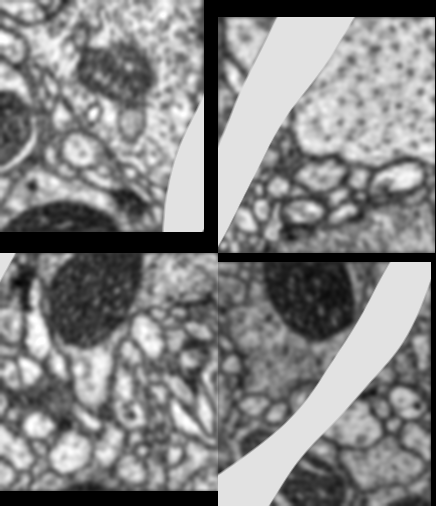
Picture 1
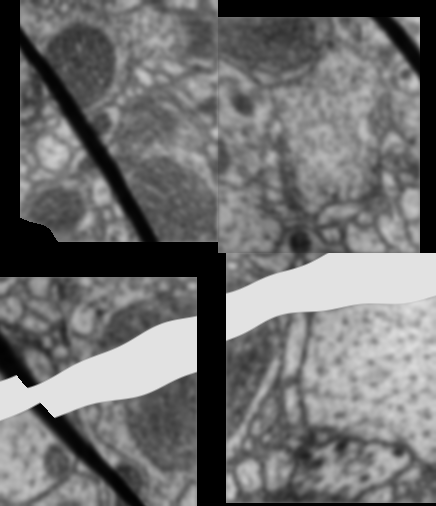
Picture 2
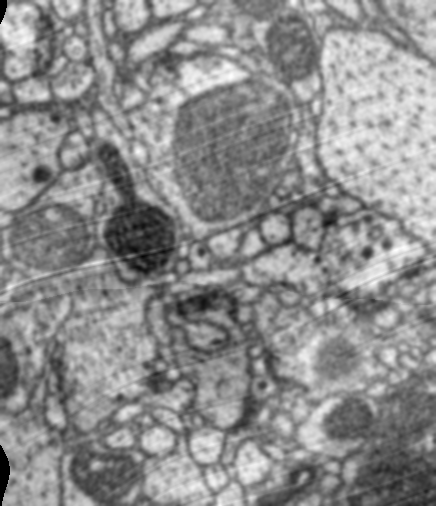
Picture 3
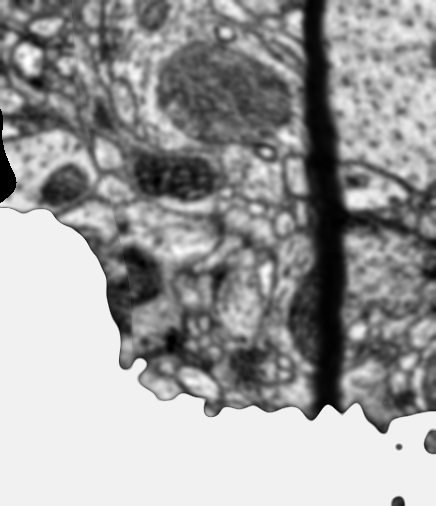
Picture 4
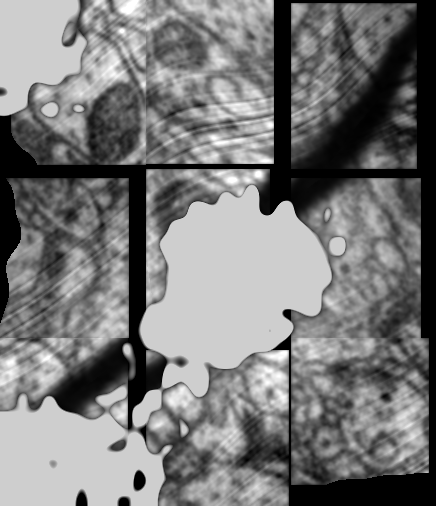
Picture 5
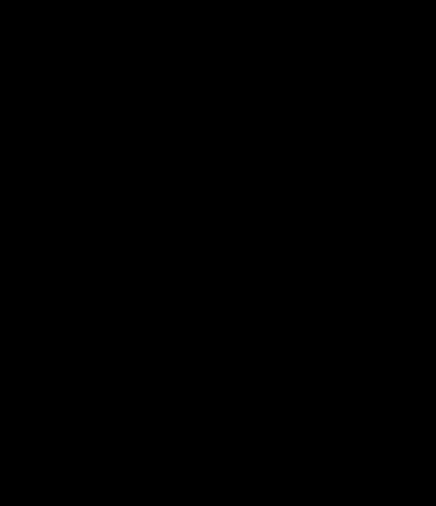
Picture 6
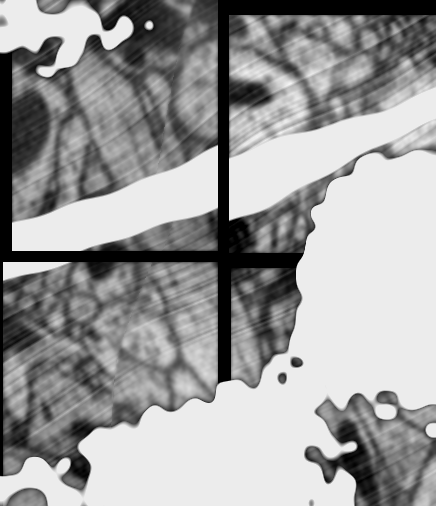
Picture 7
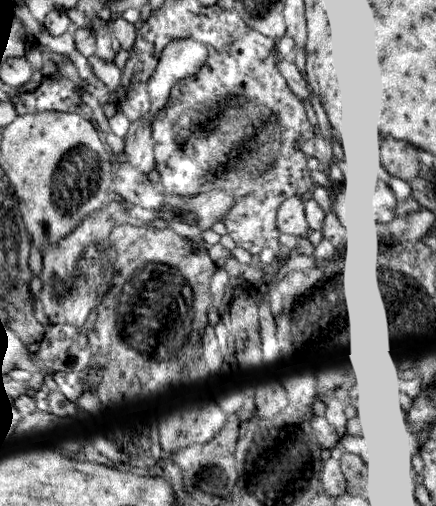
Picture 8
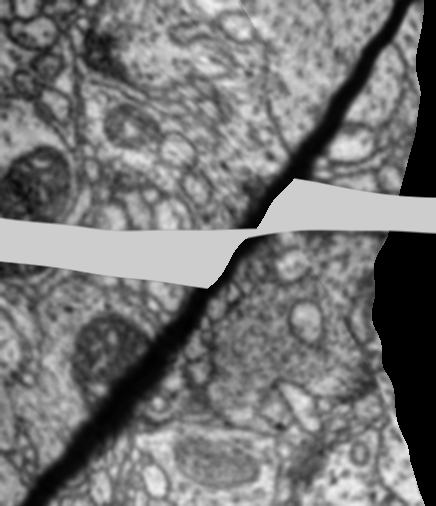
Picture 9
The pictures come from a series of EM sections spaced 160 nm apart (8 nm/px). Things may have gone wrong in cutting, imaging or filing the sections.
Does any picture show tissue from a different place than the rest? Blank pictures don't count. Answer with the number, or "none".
7

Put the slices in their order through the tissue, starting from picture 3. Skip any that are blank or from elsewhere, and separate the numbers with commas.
3, 2, 4, 8, 1, 9, 5

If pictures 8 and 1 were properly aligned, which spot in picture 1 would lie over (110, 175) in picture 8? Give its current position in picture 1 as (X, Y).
(31, 128)

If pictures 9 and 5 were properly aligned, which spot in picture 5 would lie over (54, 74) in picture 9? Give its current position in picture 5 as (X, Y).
(132, 12)

